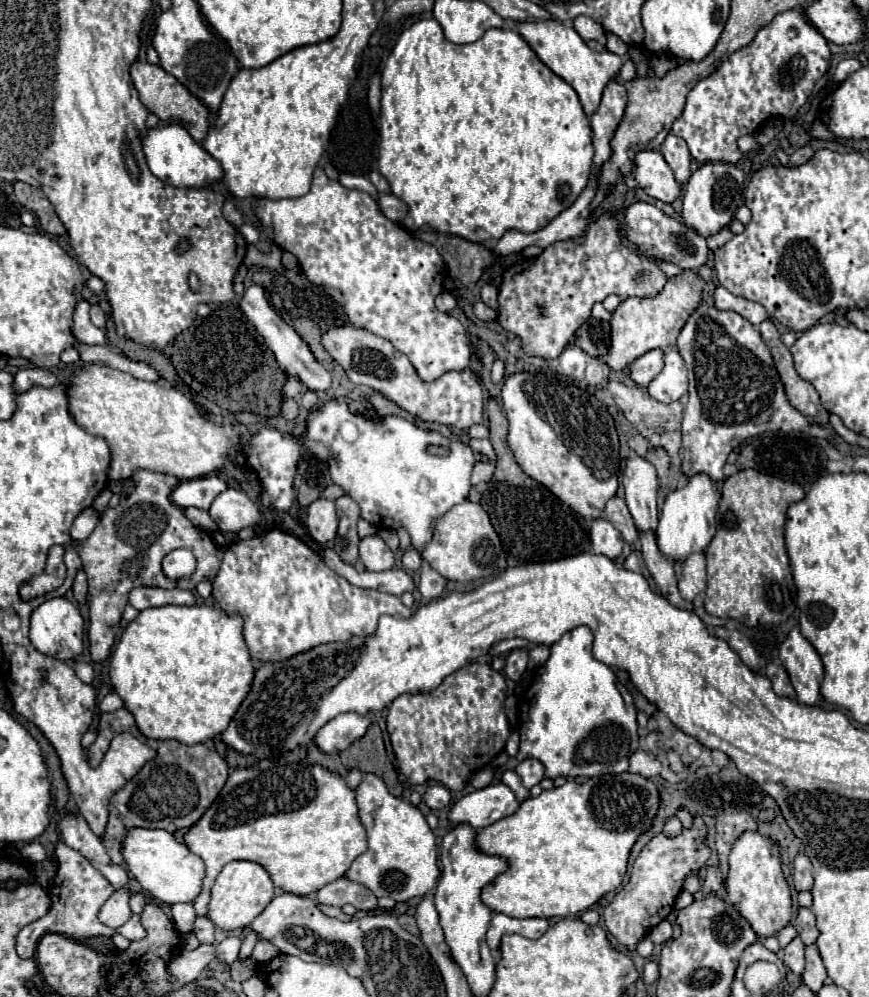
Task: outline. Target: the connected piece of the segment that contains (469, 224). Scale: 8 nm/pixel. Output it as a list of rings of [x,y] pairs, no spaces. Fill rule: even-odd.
[[[421,19],[421,21],[413,23],[409,29],[405,29],[405,31],[401,33],[397,45],[393,47],[393,51],[391,51],[391,55],[389,55],[381,71],[381,147],[379,147],[379,153],[381,153],[381,157],[379,157],[379,171],[381,171],[381,175],[389,181],[391,193],[393,193],[395,197],[403,199],[403,201],[409,205],[409,213],[407,213],[407,216],[402,221],[402,226],[404,228],[413,228],[412,230],[415,230],[419,229],[419,227],[429,225],[429,227],[435,229],[435,231],[453,233],[453,235],[459,235],[459,237],[463,237],[463,239],[467,239],[467,241],[473,241],[473,243],[491,243],[491,239],[497,241],[497,239],[501,239],[503,233],[509,231],[509,229],[517,229],[517,231],[521,231],[521,233],[535,233],[535,231],[543,229],[543,227],[545,227],[549,221],[553,221],[561,211],[565,211],[567,207],[571,207],[571,205],[575,203],[575,199],[577,199],[577,197],[581,195],[581,191],[585,189],[585,185],[587,185],[587,181],[589,181],[589,175],[591,175],[591,167],[593,167],[591,125],[589,125],[587,115],[583,113],[583,107],[581,107],[581,103],[579,103],[579,97],[577,97],[575,89],[573,89],[569,83],[565,83],[559,75],[555,75],[555,73],[537,57],[537,53],[529,47],[529,43],[527,43],[515,29],[489,29],[489,31],[487,31],[481,39],[477,39],[475,43],[455,45],[455,43],[451,43],[451,41],[445,39],[443,29],[441,29],[441,25],[437,23],[437,19]]]

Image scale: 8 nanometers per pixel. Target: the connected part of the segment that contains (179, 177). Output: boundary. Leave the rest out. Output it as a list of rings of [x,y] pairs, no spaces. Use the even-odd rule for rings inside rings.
[[[161,125],[147,131],[143,137],[143,151],[153,175],[173,187],[209,187],[223,179],[223,169],[215,157],[211,157],[197,141],[191,139],[185,127],[181,125]]]

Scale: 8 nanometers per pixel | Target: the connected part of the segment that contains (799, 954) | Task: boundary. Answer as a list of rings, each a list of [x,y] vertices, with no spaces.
[[[795,937],[787,947],[785,947],[785,957],[783,957],[783,963],[795,973],[795,975],[801,975],[803,969],[805,969],[805,953],[803,953],[803,941],[801,937]]]

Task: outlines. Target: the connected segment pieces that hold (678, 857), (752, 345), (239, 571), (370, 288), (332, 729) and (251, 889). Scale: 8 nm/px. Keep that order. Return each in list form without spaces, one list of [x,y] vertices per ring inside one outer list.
[[[695,815],[693,825],[689,829],[683,827],[677,837],[667,837],[665,833],[655,835],[635,859],[629,883],[603,909],[603,921],[609,933],[627,951],[635,951],[637,943],[671,913],[673,903],[683,889],[685,877],[693,873],[697,875],[697,871],[707,865],[709,857],[711,849],[707,845],[707,825],[701,815]]]
[[[701,303],[689,321],[685,323],[679,339],[677,349],[681,357],[685,359],[687,371],[689,371],[689,403],[683,411],[683,465],[681,471],[685,477],[693,477],[697,473],[705,473],[711,477],[713,483],[723,481],[723,465],[727,461],[727,455],[741,445],[747,437],[765,433],[765,431],[801,431],[817,439],[831,439],[833,431],[809,423],[805,415],[801,415],[787,399],[783,383],[779,379],[779,373],[773,365],[773,357],[769,353],[769,347],[761,339],[759,331],[749,325],[741,315],[733,311],[719,311],[715,307],[707,307]]]
[[[271,529],[247,541],[233,543],[225,551],[219,571],[213,579],[213,597],[225,613],[237,613],[243,619],[243,637],[251,659],[255,661],[277,661],[277,657],[293,657],[293,653],[301,653],[313,645],[347,641],[353,635],[365,637],[375,633],[377,621],[383,613],[411,617],[411,609],[405,607],[397,595],[351,585],[347,579],[331,571],[313,549],[309,549],[295,535],[283,533],[281,529]]]
[[[317,167],[317,169],[315,169],[315,175],[313,175],[313,183],[311,183],[311,191],[309,191],[307,195],[301,195],[301,197],[295,197],[295,199],[279,199],[279,201],[267,199],[267,197],[259,197],[259,199],[253,203],[253,211],[255,211],[255,215],[261,219],[263,227],[271,227],[271,229],[273,229],[273,241],[275,241],[275,245],[279,245],[283,251],[293,253],[293,255],[299,259],[301,269],[303,269],[303,273],[309,277],[309,281],[313,281],[315,285],[323,287],[323,289],[343,307],[345,315],[349,317],[349,321],[351,321],[353,325],[363,327],[363,329],[367,329],[367,331],[379,335],[379,337],[383,337],[383,339],[389,339],[395,349],[399,349],[401,353],[405,353],[405,355],[409,357],[411,365],[415,367],[415,371],[417,371],[417,375],[419,375],[421,381],[427,381],[427,383],[429,383],[429,381],[435,381],[435,379],[439,379],[441,375],[445,375],[445,373],[449,373],[449,371],[463,371],[463,369],[469,367],[471,349],[469,349],[467,333],[465,333],[461,321],[459,321],[457,317],[449,317],[447,313],[437,311],[437,307],[435,307],[435,303],[433,303],[433,299],[443,291],[445,265],[443,265],[441,255],[437,253],[437,249],[435,249],[433,245],[429,245],[429,243],[425,243],[425,241],[421,241],[421,239],[417,239],[417,237],[411,239],[411,233],[409,233],[409,231],[405,231],[403,227],[395,225],[393,221],[389,221],[389,219],[377,209],[377,203],[371,199],[369,193],[363,193],[363,191],[357,191],[357,189],[347,189],[347,187],[343,187],[339,181],[331,181],[331,179],[325,175],[325,171],[323,171],[321,167]]]
[[[341,713],[327,721],[315,735],[313,743],[323,753],[341,753],[353,741],[361,739],[369,727],[369,717],[361,717],[357,713]]]
[[[231,861],[223,867],[211,889],[207,917],[223,931],[245,929],[271,903],[271,899],[273,899],[273,881],[261,865],[251,861]]]

